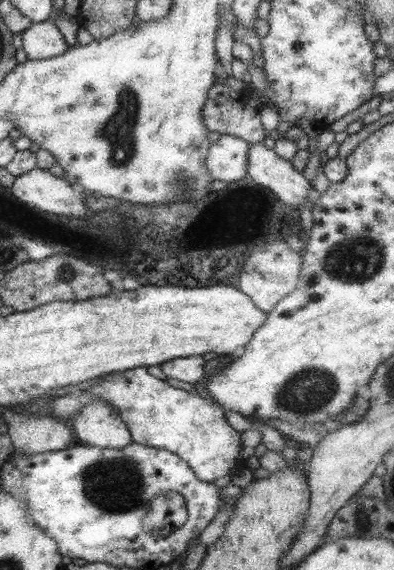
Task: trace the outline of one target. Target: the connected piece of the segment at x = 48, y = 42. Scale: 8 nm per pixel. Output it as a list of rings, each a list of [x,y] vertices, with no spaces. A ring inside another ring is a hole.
[[[51,20],[32,22],[21,32],[21,38],[22,49],[29,60],[57,56],[69,47]]]

